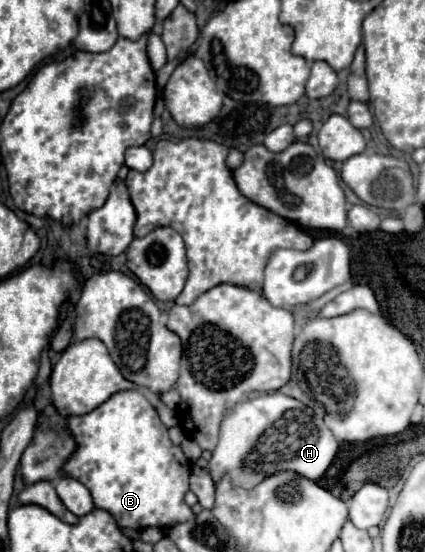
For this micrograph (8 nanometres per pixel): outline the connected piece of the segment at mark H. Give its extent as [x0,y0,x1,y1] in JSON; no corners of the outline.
[208,391,336,491]

